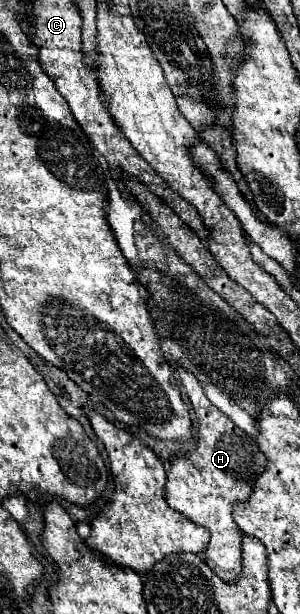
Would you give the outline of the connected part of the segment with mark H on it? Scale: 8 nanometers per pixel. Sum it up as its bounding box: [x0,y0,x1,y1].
[166,370,266,582]

